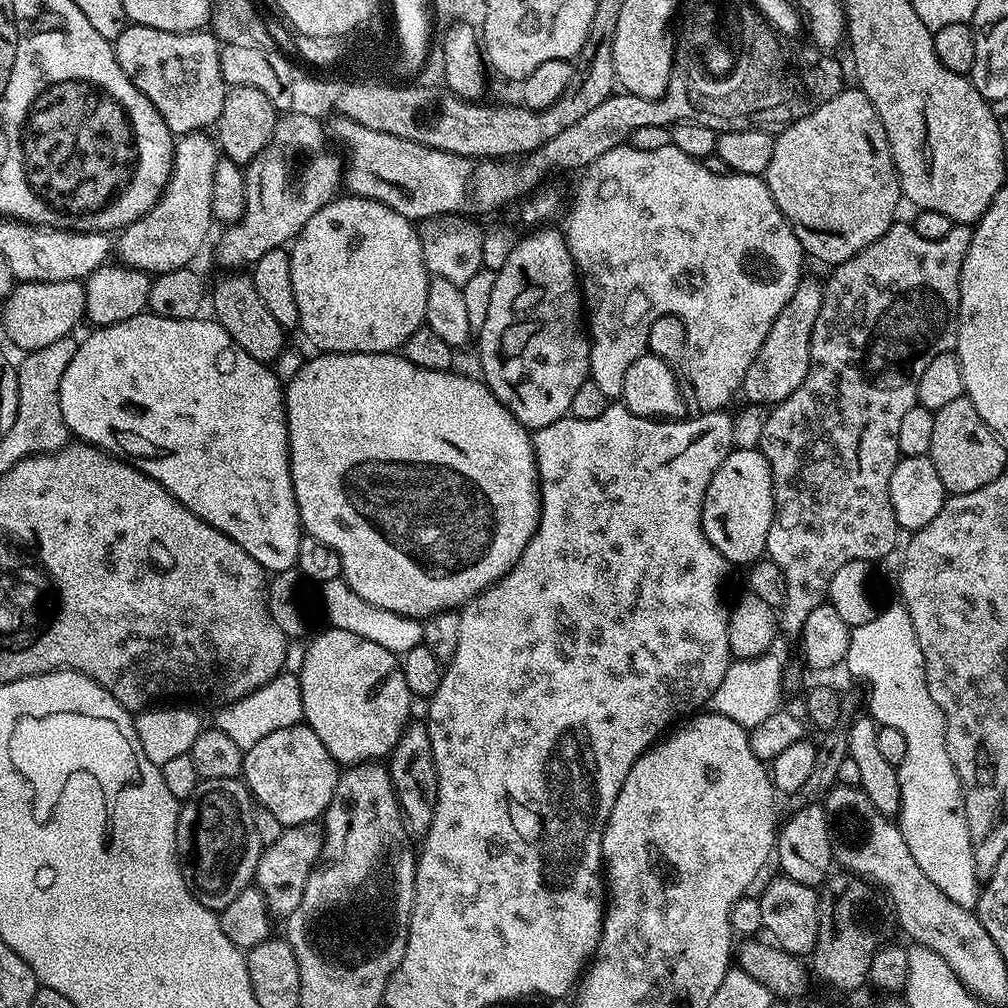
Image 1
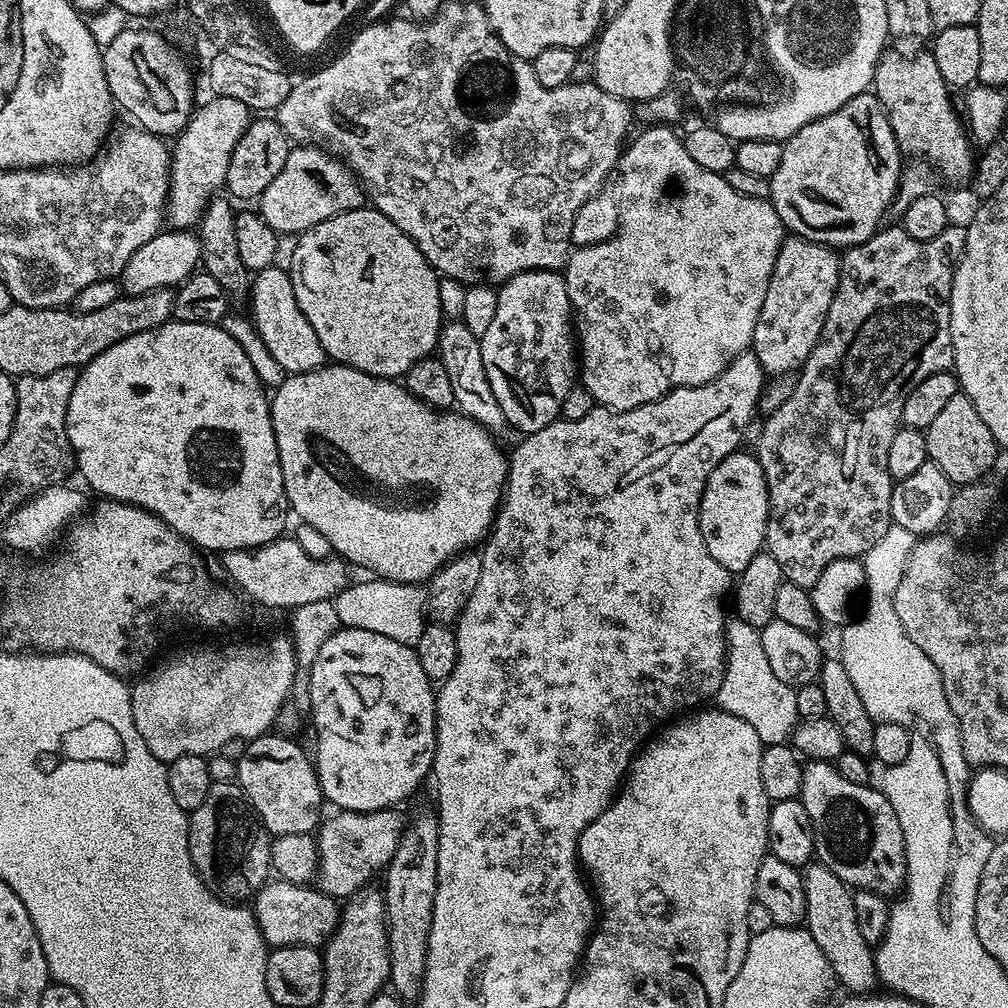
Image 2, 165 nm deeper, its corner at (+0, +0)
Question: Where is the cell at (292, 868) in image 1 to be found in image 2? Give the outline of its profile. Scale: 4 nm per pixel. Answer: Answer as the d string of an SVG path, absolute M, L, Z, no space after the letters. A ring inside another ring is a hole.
M384 808L380 812L337 811L318 828L318 887L333 898L347 898L361 891L387 868L390 858L406 827L406 816L400 810Z

